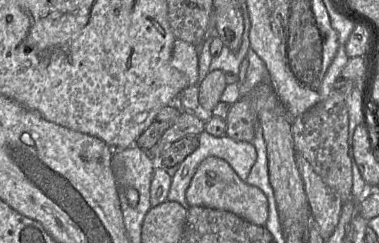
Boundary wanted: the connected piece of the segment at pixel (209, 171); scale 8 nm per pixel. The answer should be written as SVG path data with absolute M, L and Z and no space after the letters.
M207 157L197 167L186 191L189 207L202 206L231 212L245 221L264 227L268 219L268 201L257 187L242 181L231 166L218 157Z

